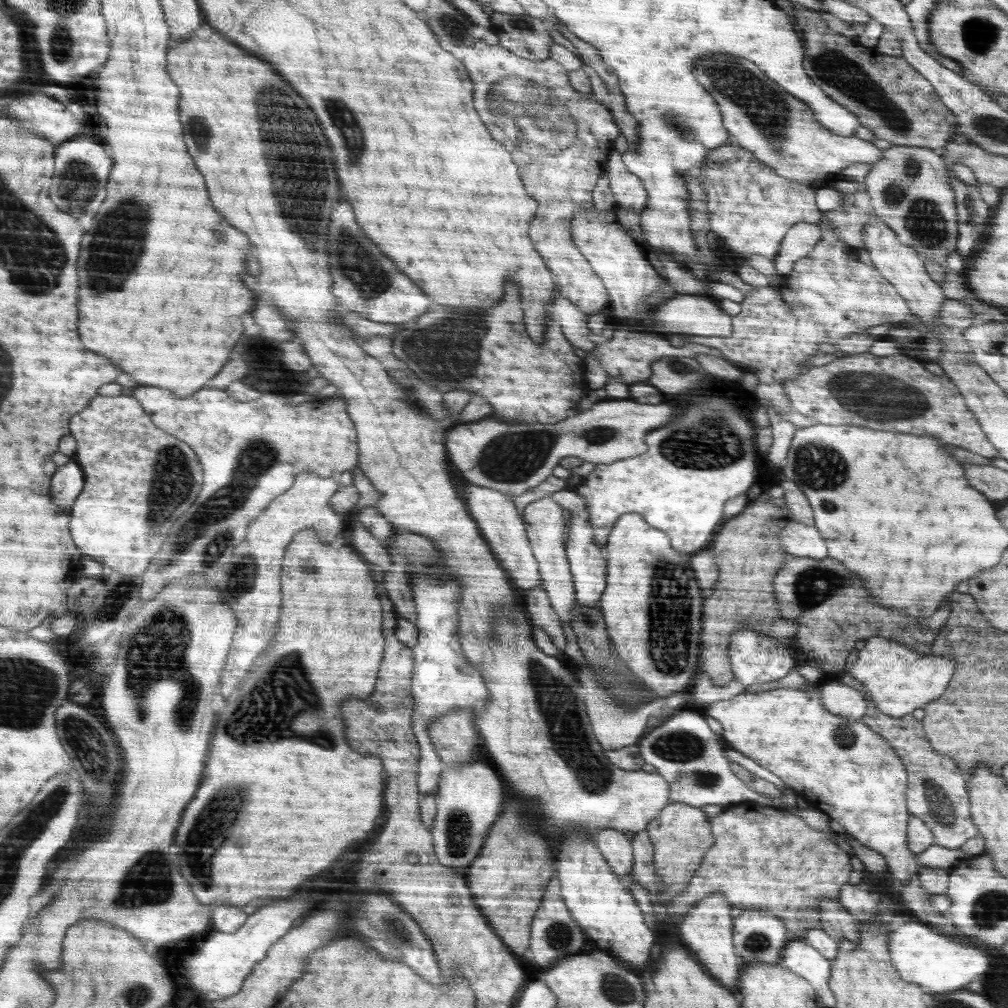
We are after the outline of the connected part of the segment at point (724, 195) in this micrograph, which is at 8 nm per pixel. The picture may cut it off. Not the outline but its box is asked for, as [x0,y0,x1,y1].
[698,140,822,258]

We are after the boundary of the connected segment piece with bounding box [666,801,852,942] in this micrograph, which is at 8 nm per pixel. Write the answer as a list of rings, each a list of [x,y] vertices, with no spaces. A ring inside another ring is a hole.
[[[748,801],[738,803],[738,805],[732,807],[726,807],[719,816],[712,818],[712,821],[712,830],[714,831],[716,843],[707,851],[708,854],[704,856],[704,862],[702,862],[704,866],[700,866],[700,874],[696,874],[696,878],[691,879],[692,886],[688,886],[688,890],[684,890],[684,894],[680,894],[678,898],[672,898],[672,902],[668,902],[666,912],[668,912],[670,916],[676,914],[676,918],[680,916],[684,918],[684,916],[690,912],[692,904],[704,900],[708,894],[716,894],[716,892],[718,892],[718,894],[724,894],[724,898],[728,898],[728,902],[732,902],[732,906],[740,906],[740,910],[752,910],[752,908],[754,908],[754,910],[758,910],[758,912],[766,912],[766,914],[778,916],[787,930],[786,938],[789,942],[795,940],[795,938],[806,940],[808,930],[821,928],[823,924],[820,922],[820,914],[822,914],[820,902],[822,902],[822,900],[828,900],[828,902],[836,902],[836,904],[839,904],[842,901],[842,888],[844,885],[849,884],[848,878],[850,878],[850,874],[848,874],[848,870],[852,872],[852,866],[848,866],[848,854],[846,854],[842,848],[838,848],[838,844],[834,844],[832,840],[828,840],[823,833],[818,832],[815,828],[808,827],[802,819],[797,818],[792,813],[775,809],[774,807],[762,807],[757,803],[750,803]]]

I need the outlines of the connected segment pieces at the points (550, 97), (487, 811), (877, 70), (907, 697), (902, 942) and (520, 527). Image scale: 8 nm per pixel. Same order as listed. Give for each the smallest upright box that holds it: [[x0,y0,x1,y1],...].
[[452,39,621,315],[431,761,504,868],[791,4,957,150],[849,638,956,718],[888,917,990,995],[460,477,541,592]]

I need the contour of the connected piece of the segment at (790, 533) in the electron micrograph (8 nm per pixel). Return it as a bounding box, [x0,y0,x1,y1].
[780,521,826,558]

